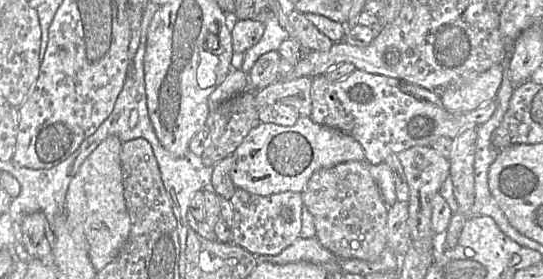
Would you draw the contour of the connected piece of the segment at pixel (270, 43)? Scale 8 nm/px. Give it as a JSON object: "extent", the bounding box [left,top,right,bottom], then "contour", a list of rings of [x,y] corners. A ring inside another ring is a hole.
{"extent":[241,16,289,73],"contour":[[[272,16],[265,22],[265,29],[262,38],[254,46],[246,50],[241,69],[248,73],[257,59],[273,50],[278,50],[281,43],[289,38],[287,31],[281,27],[276,16]]]}

